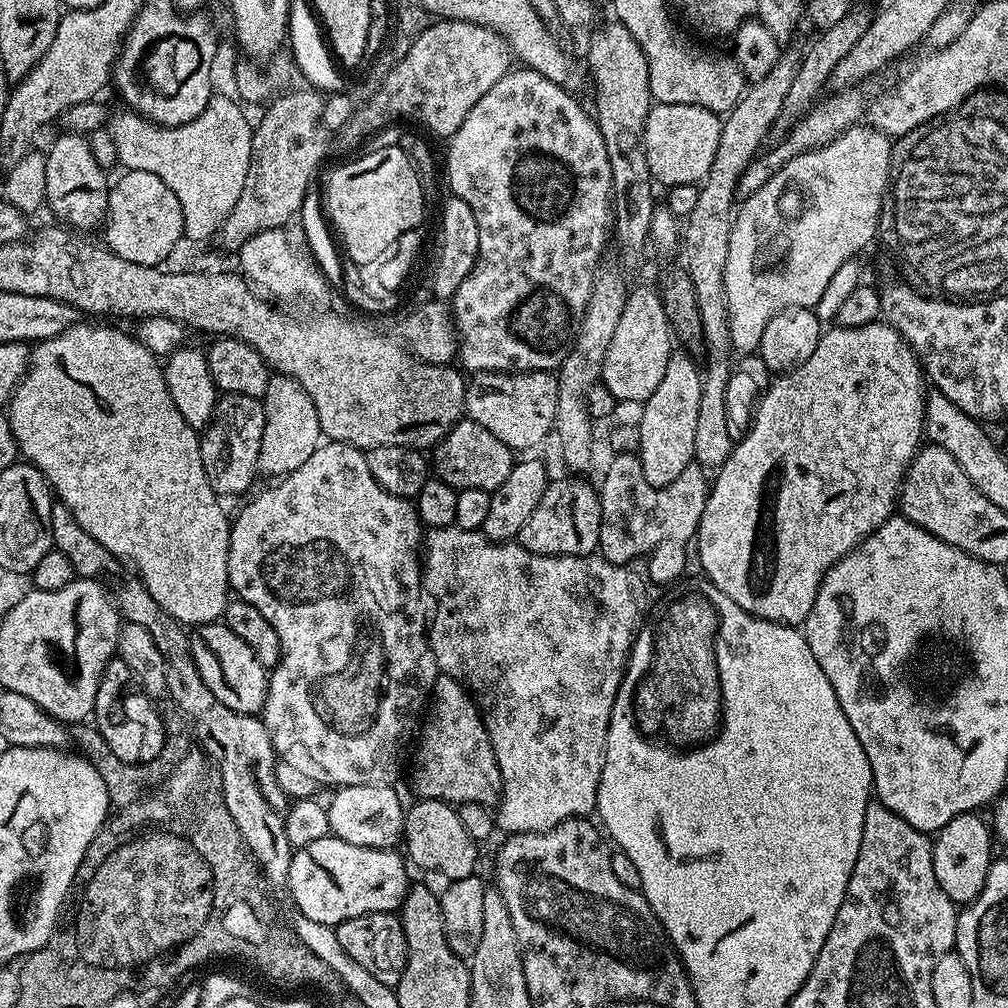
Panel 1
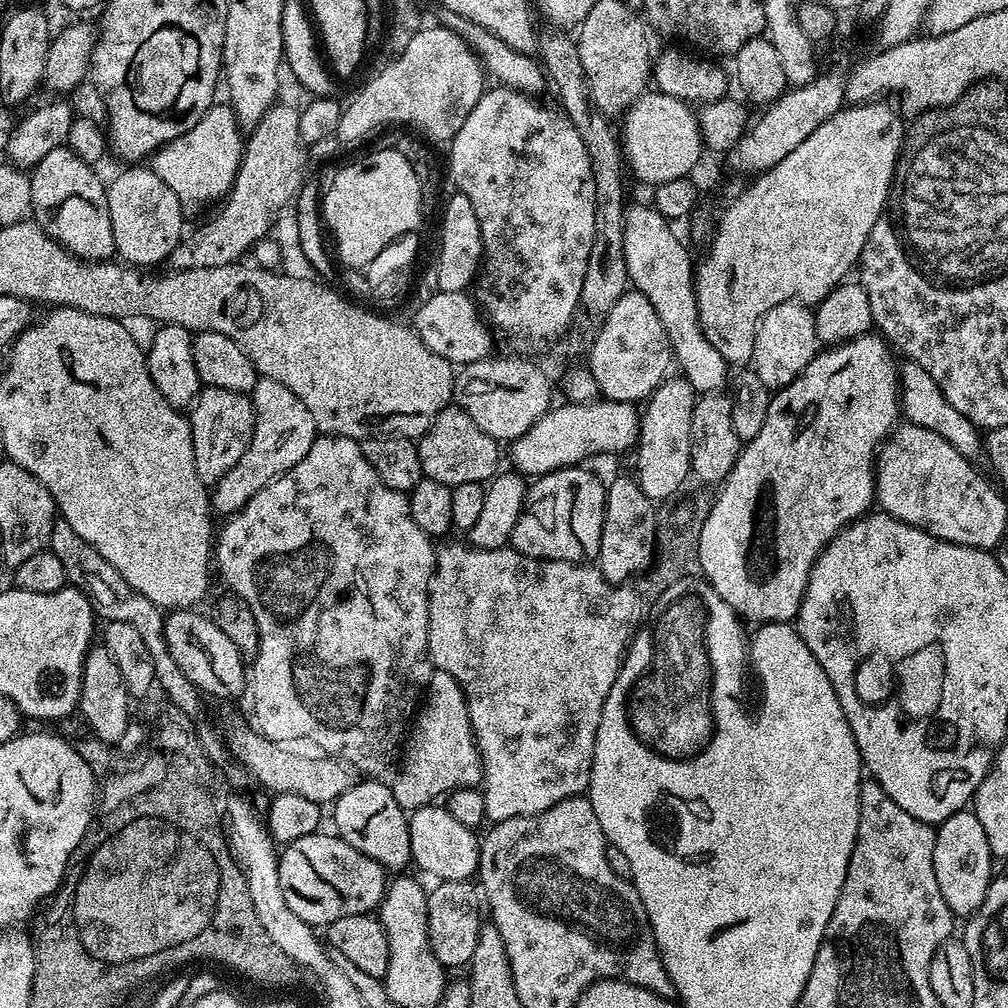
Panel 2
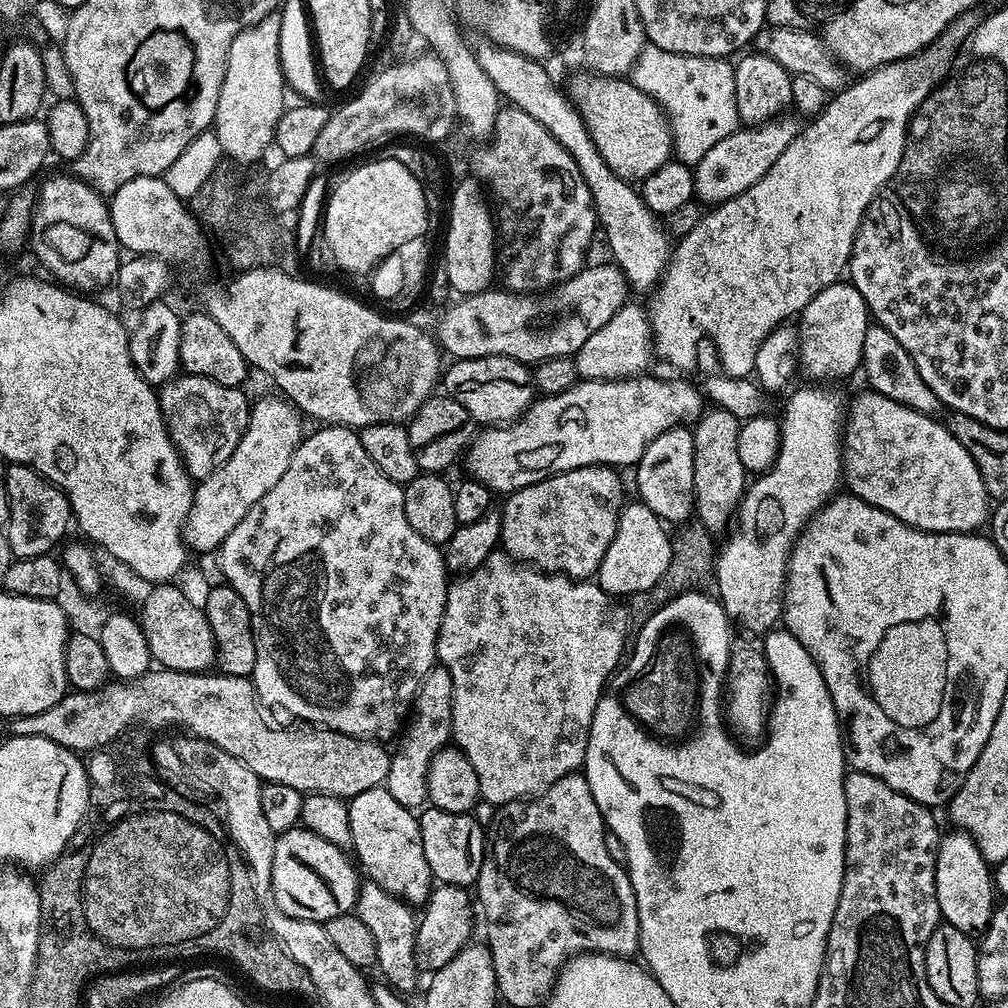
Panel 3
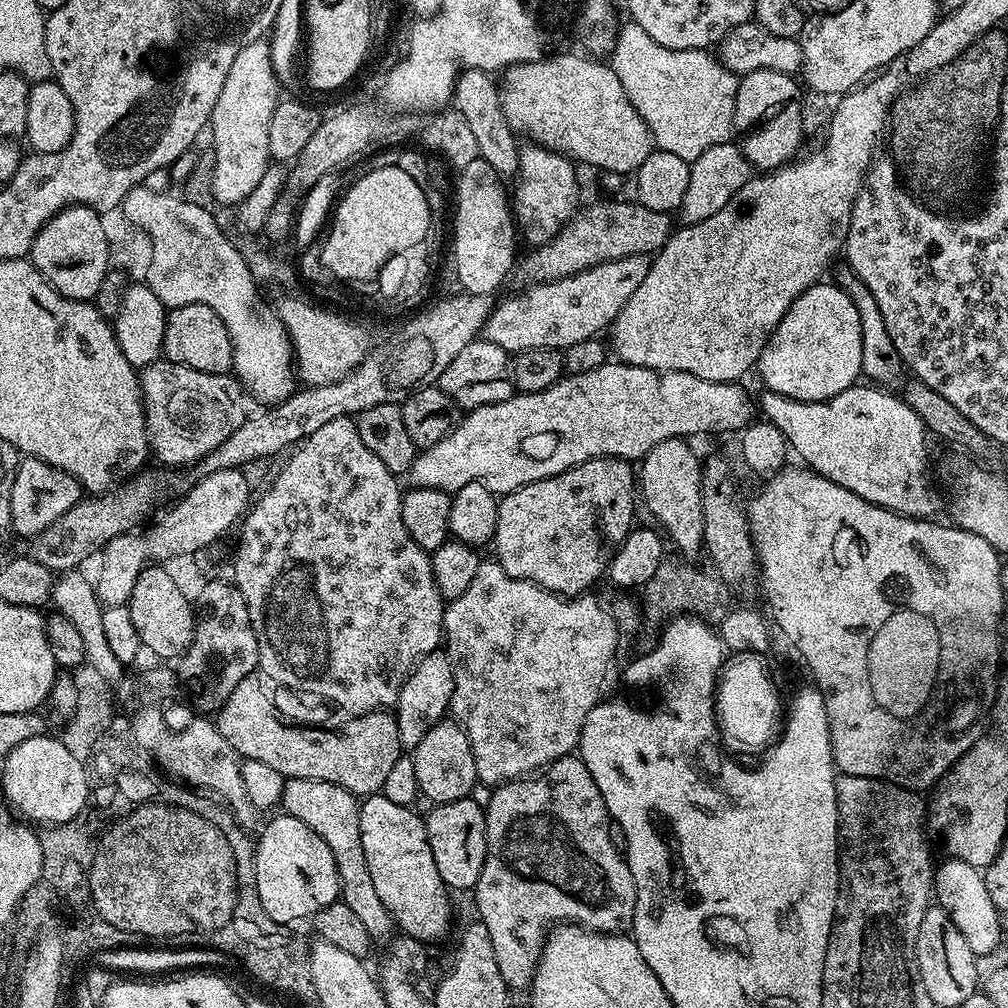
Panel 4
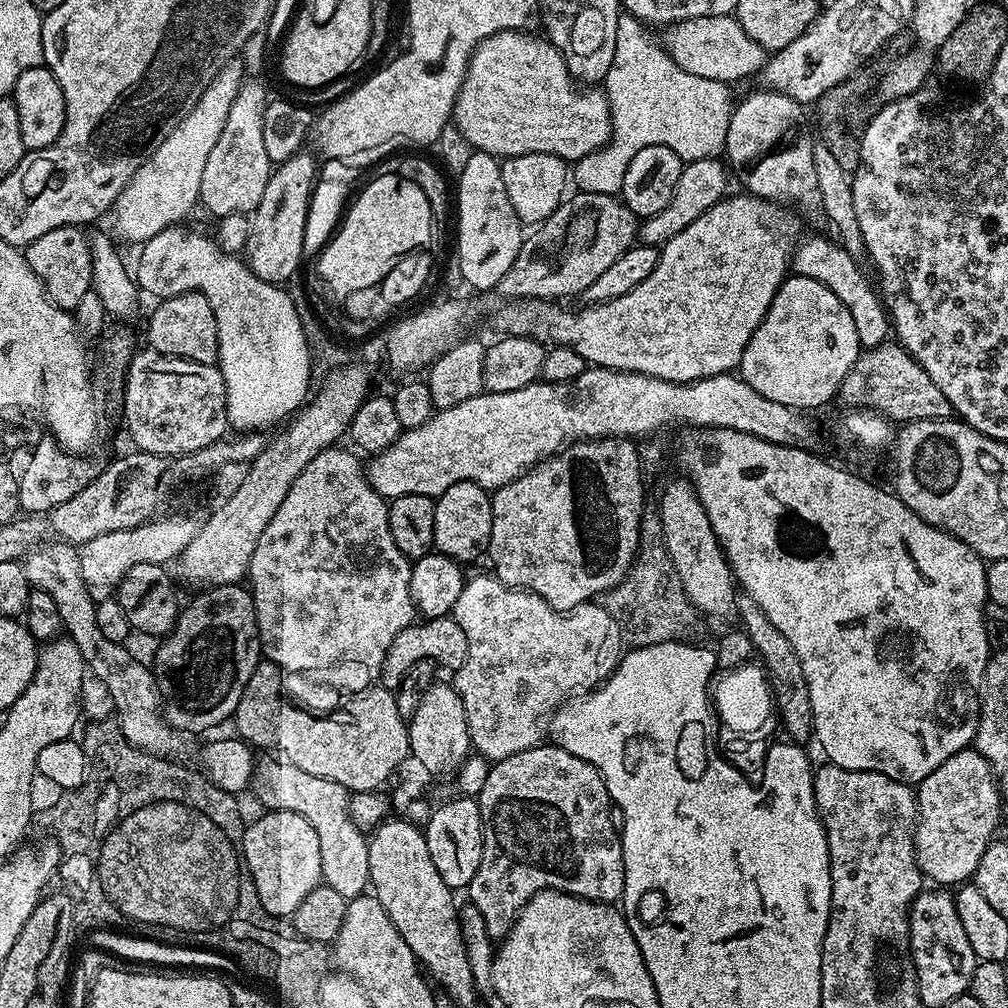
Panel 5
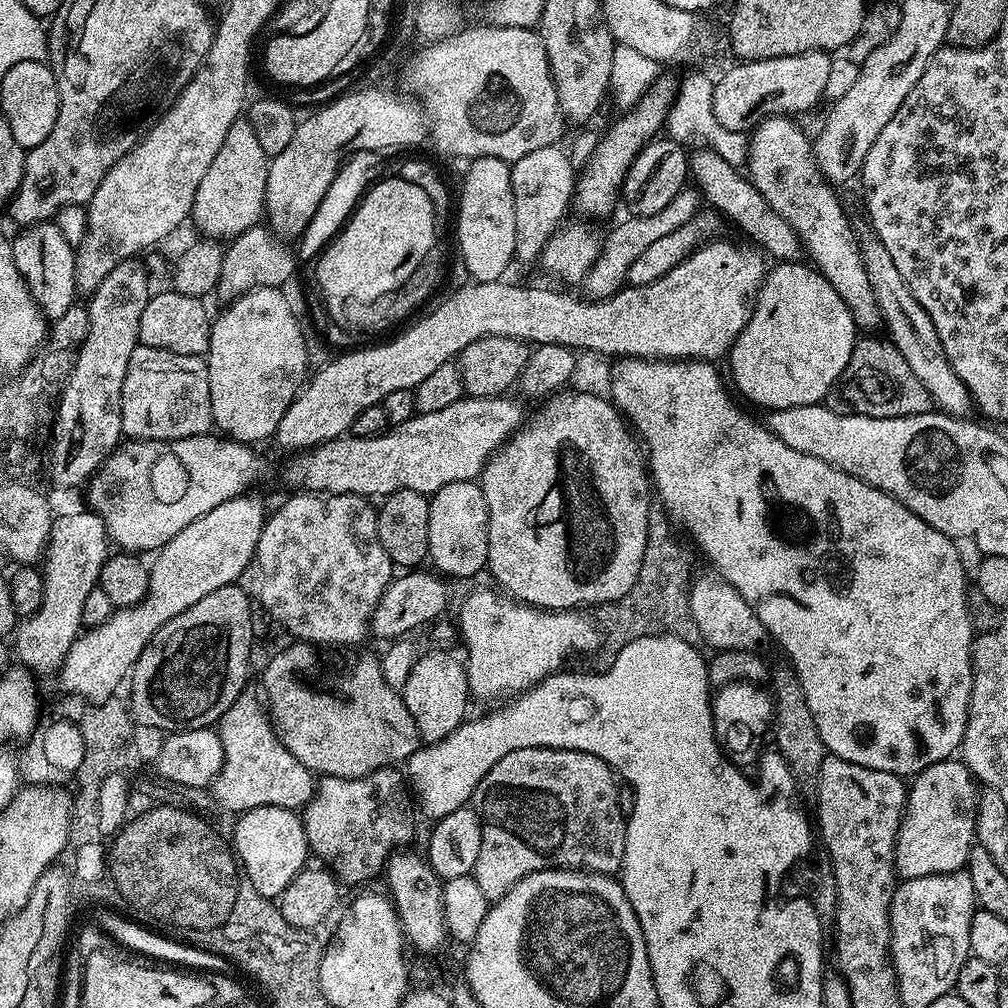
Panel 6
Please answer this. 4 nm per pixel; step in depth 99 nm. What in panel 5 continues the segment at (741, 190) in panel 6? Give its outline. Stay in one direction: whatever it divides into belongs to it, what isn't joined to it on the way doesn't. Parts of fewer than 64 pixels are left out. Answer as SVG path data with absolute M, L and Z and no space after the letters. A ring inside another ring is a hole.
M804 236L795 241L792 249L792 258L790 268L795 275L805 276L806 278L814 278L814 282L822 282L822 286L826 286L826 290L830 290L838 297L838 302L842 302L850 310L850 318L854 322L854 331L858 334L858 342L861 349L873 348L879 344L885 343L890 336L890 317L888 309L884 307L884 301L881 293L877 291L868 281L864 274L861 261L855 260L850 254L846 254L846 250L835 239L827 240L824 236Z

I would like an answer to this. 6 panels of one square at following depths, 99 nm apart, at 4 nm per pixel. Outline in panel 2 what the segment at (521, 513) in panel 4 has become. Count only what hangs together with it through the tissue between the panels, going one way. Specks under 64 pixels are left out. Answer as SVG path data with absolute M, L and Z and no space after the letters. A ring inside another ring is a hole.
M584 466L560 468L557 472L548 472L545 476L535 477L527 485L524 493L524 509L514 522L514 534L510 544L516 551L539 560L565 560L571 564L592 562L600 555L600 539L604 525L605 481L600 481Z

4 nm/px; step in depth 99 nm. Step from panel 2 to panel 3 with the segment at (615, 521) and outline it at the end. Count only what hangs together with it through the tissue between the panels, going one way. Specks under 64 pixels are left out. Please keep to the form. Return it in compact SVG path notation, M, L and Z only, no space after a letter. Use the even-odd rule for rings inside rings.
M643 502L625 503L620 510L614 538L602 558L594 577L601 590L616 598L631 598L636 593L650 590L666 573L671 560L671 539L665 521L650 510Z

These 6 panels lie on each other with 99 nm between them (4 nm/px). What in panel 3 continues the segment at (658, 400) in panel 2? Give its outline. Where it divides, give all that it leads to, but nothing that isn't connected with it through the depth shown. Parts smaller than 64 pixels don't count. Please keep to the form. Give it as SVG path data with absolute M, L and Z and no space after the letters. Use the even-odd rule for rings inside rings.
M691 427L671 428L658 434L658 438L654 438L650 446L646 446L640 463L635 465L634 472L636 488L640 491L639 499L646 506L650 506L650 510L654 510L654 514L661 520L676 526L693 515L694 438Z

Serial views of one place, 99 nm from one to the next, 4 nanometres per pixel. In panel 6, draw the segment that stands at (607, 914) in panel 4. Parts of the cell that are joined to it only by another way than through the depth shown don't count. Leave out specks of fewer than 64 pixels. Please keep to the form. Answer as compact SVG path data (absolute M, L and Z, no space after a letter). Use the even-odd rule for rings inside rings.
M553 747L519 748L506 754L478 782L470 801L482 826L482 850L478 850L474 877L486 898L498 901L522 878L547 868L619 873L624 867L626 838L626 812L620 809L619 787L612 767L594 754Z

